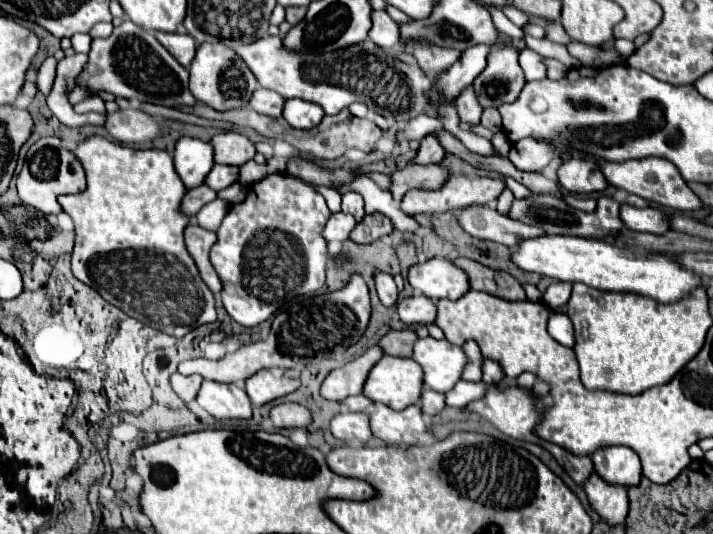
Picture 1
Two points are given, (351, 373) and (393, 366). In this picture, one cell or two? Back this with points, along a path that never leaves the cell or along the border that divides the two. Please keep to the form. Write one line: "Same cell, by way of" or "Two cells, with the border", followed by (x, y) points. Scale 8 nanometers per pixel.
Two cells, with the border (363, 394), (363, 387), (365, 387), (371, 369), (386, 354)

